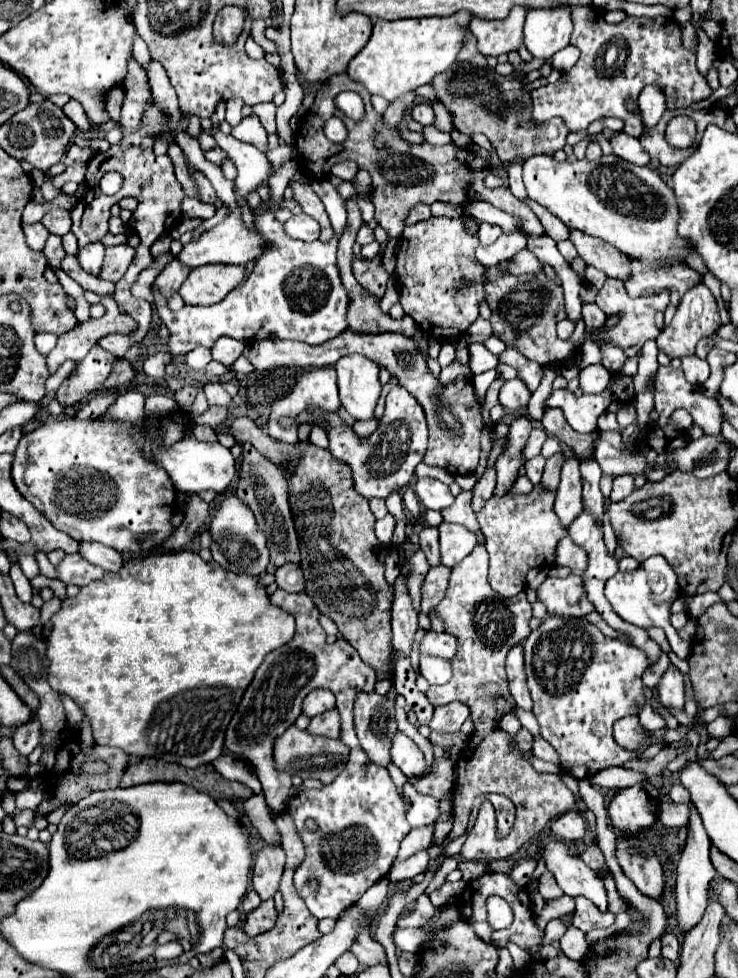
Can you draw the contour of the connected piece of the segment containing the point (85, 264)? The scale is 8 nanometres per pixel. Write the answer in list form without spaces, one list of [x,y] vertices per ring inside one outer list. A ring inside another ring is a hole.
[[[92,242],[86,244],[80,252],[78,252],[78,262],[80,266],[90,272],[90,274],[98,274],[102,268],[102,260],[104,260],[104,246],[100,242]]]

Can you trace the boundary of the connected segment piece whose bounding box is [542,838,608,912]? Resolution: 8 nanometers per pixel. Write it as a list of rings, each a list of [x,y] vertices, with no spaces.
[[[550,838],[542,846],[542,858],[546,860],[546,870],[550,870],[568,896],[586,896],[592,900],[600,912],[608,912],[608,896],[604,882],[598,878],[598,874],[588,868],[578,856],[572,856],[564,842]]]

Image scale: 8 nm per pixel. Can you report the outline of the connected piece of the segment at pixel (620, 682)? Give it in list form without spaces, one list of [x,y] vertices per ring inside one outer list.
[[[548,616],[544,618],[544,622],[538,626],[538,630],[532,630],[530,636],[526,638],[524,642],[524,658],[526,658],[526,676],[528,676],[528,686],[530,686],[530,692],[532,692],[532,714],[536,716],[538,720],[538,726],[540,726],[540,736],[558,752],[560,756],[560,766],[566,774],[574,776],[576,780],[582,780],[582,778],[590,778],[594,776],[596,772],[604,770],[604,768],[610,768],[610,766],[622,766],[622,762],[626,760],[636,760],[638,758],[638,752],[636,750],[628,750],[618,746],[614,742],[614,736],[612,736],[612,724],[624,716],[630,716],[630,714],[640,714],[644,704],[646,704],[646,696],[644,696],[644,684],[642,684],[642,674],[644,670],[650,666],[650,660],[648,656],[636,648],[634,644],[626,642],[626,640],[612,640],[608,636],[604,636],[600,632],[598,626],[590,624],[586,618],[568,618],[568,616]]]

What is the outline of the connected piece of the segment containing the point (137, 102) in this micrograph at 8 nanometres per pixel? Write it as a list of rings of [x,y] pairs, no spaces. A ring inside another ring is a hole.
[[[134,58],[128,64],[128,76],[124,88],[126,88],[126,96],[124,96],[118,126],[124,132],[136,132],[144,118],[144,104],[152,102],[152,92],[148,86],[146,72],[136,64]]]

